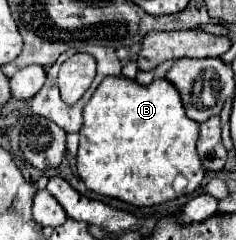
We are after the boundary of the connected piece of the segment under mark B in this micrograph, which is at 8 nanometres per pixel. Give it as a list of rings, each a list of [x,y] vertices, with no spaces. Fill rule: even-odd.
[[[122,75],[106,77],[84,107],[84,123],[78,135],[78,175],[84,185],[98,195],[114,197],[136,207],[152,207],[194,193],[204,179],[204,167],[196,153],[198,123],[186,117],[178,91],[172,83],[166,83],[166,79],[154,79],[150,85],[140,85],[136,79],[126,79]],[[178,177],[186,179],[186,187],[178,189],[174,185]]]

